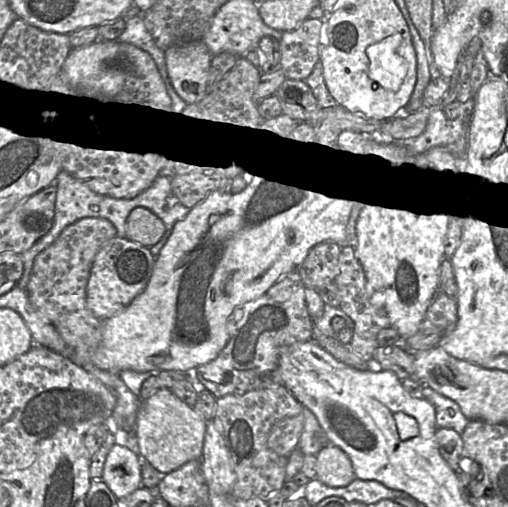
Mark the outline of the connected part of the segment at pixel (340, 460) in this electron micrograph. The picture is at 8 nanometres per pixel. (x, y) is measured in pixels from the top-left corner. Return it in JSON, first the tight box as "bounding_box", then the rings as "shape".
{"bounding_box":[317,446,357,487],"shape":[[[324,446],[317,454],[317,479],[329,487],[345,487],[357,477],[349,456],[338,446]]]}

